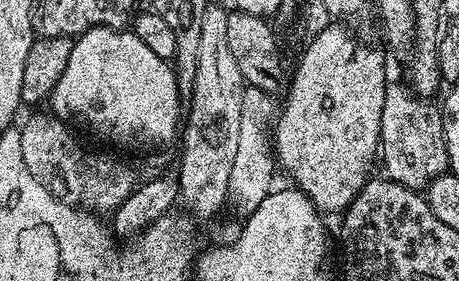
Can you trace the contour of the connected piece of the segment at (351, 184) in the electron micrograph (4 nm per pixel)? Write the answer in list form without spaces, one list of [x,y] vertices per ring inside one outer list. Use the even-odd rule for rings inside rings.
[[[329,26],[313,35],[305,46],[296,69],[291,69],[288,97],[276,120],[274,160],[288,171],[293,185],[312,200],[321,213],[342,214],[354,202],[358,190],[370,179],[372,160],[377,159],[382,126],[385,85],[390,77],[384,73],[384,56],[376,48],[360,48],[360,44],[344,28]]]

